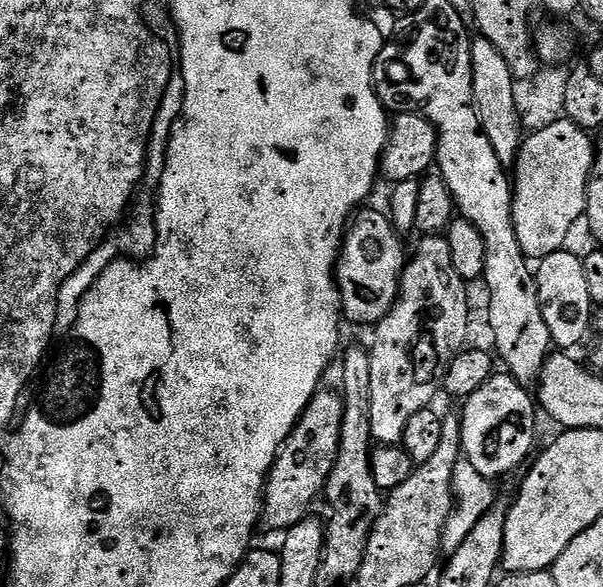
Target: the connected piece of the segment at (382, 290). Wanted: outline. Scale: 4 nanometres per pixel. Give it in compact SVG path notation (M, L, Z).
M370 207L358 208L348 222L341 252L337 254L337 294L341 296L341 312L346 322L376 326L390 313L397 301L401 273L405 270L407 249L402 234L384 212Z

